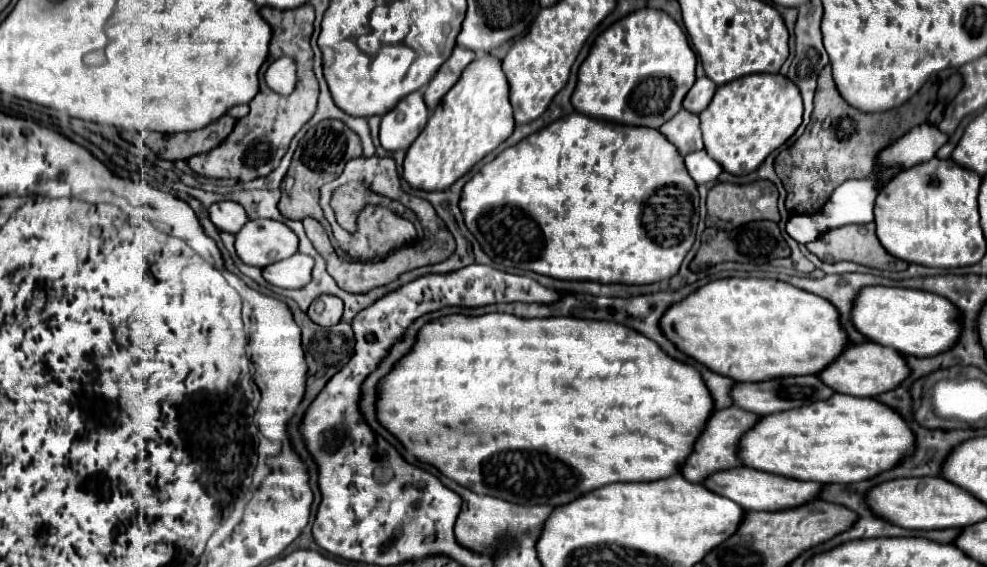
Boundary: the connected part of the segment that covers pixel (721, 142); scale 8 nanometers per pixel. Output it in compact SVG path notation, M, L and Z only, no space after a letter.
M750 74L718 86L712 102L700 112L706 152L730 174L754 172L770 152L780 148L802 124L798 86L782 74Z

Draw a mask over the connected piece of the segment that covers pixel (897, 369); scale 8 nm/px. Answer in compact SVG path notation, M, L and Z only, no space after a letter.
M862 342L862 344L848 344L842 350L842 354L816 376L822 376L822 382L838 394L876 396L896 388L908 376L906 368L908 366L904 362L904 356L900 356L900 352L874 342Z

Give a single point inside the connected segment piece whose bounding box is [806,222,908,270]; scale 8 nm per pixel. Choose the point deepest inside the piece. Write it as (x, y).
(859, 244)

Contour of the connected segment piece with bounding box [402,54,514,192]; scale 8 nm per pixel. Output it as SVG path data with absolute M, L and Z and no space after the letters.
M480 54L470 62L458 84L442 98L442 104L432 112L426 132L414 140L404 158L404 180L416 190L450 188L458 176L464 176L476 162L496 150L514 130L512 106L508 100L508 82L500 68L500 60L490 54Z

